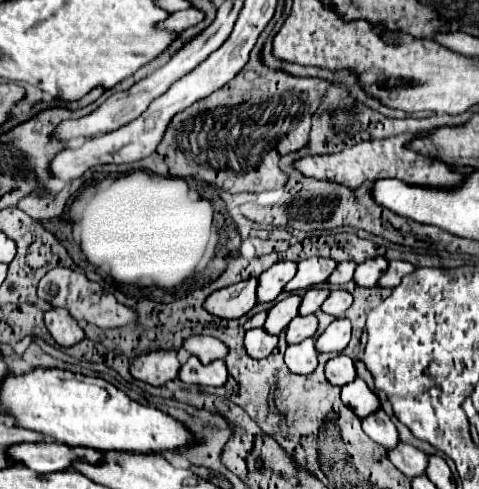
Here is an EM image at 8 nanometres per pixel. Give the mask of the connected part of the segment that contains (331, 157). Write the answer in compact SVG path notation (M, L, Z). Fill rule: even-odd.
M400 134L396 138L386 140L370 140L360 142L352 148L346 148L336 154L322 154L322 156L304 156L294 162L294 168L300 174L306 174L310 178L322 178L332 180L338 184L344 184L348 188L358 188L360 184L370 184L378 178L398 178L410 184L422 184L422 186L454 186L462 180L462 174L456 174L448 168L444 162L436 162L432 158L424 158L420 154L414 154L406 148L406 144L420 134Z

